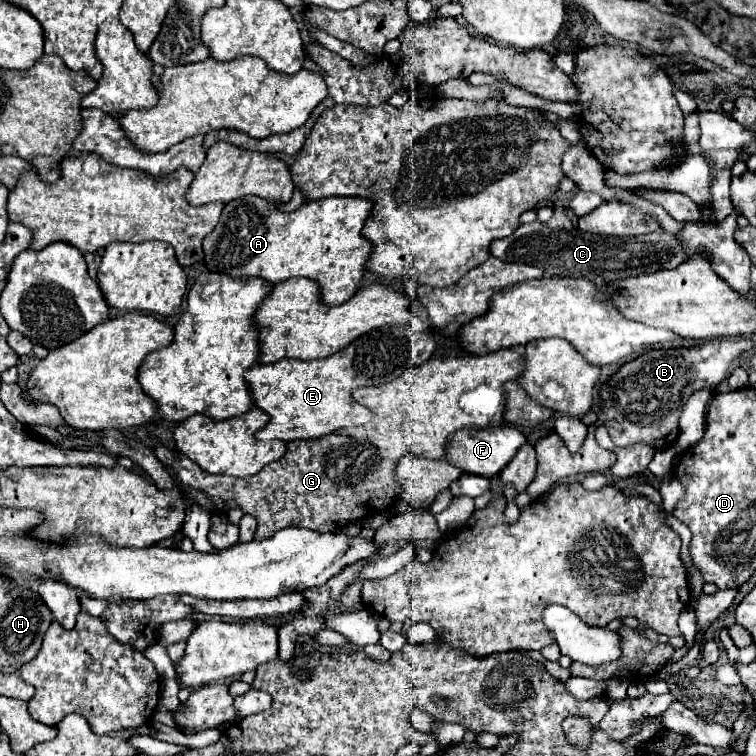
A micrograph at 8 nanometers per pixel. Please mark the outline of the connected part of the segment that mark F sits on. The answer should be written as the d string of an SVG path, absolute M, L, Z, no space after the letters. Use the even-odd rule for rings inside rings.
M492 426L492 428L462 428L454 432L446 442L444 458L468 474L478 474L486 478L494 478L518 452L518 448L526 442L524 434L514 426Z

